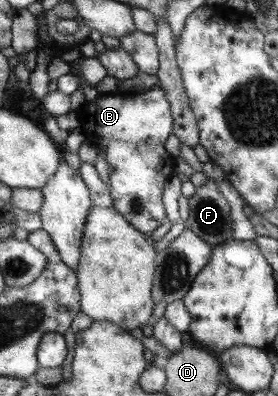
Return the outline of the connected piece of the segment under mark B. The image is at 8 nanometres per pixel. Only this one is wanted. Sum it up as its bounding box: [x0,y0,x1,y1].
[75,86,175,235]

